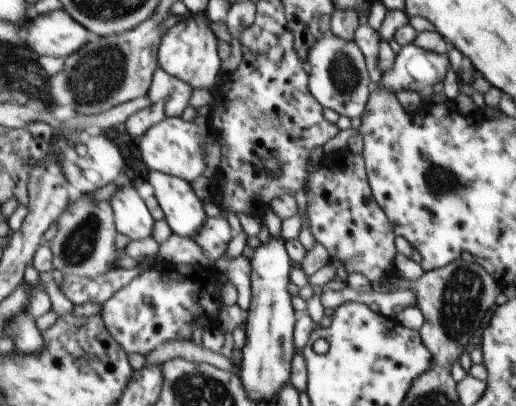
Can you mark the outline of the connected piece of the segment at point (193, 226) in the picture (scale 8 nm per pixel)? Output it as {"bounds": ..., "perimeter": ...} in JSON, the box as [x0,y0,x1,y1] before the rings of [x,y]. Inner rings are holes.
{"bounds":[146,170,206,239],"perimeter":[[[151,170],[146,182],[171,233],[191,239],[201,232],[206,216],[202,201],[194,193],[190,183],[182,178]]]}

